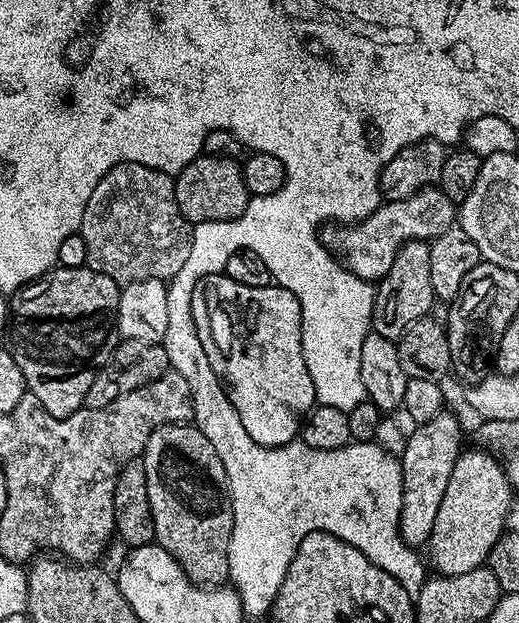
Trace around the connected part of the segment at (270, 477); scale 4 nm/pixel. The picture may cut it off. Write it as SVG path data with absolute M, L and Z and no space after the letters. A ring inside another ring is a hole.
M224 427L224 431L228 431L228 435L224 435L224 439L220 439L220 447L217 447L215 452L221 458L223 468L226 471L228 494L231 497L232 531L231 541L228 547L272 547L272 551L288 551L288 555L294 557L298 545L310 533L331 533L334 531L334 536L338 537L339 540L346 541L347 544L362 552L374 565L378 565L384 572L390 573L402 585L402 589L406 590L406 595L415 601L421 593L423 585L420 582L420 570L426 567L426 565L422 557L421 559L417 557L419 554L415 548L407 546L405 542L401 541L402 473L400 462L395 454L389 453L388 450L376 441L370 443L352 441L342 449L326 451L314 449L313 446L306 445L302 439L295 439L278 447L260 446L248 433L240 435L240 431L232 431L232 427ZM332 511L336 511L336 527L332 527Z

